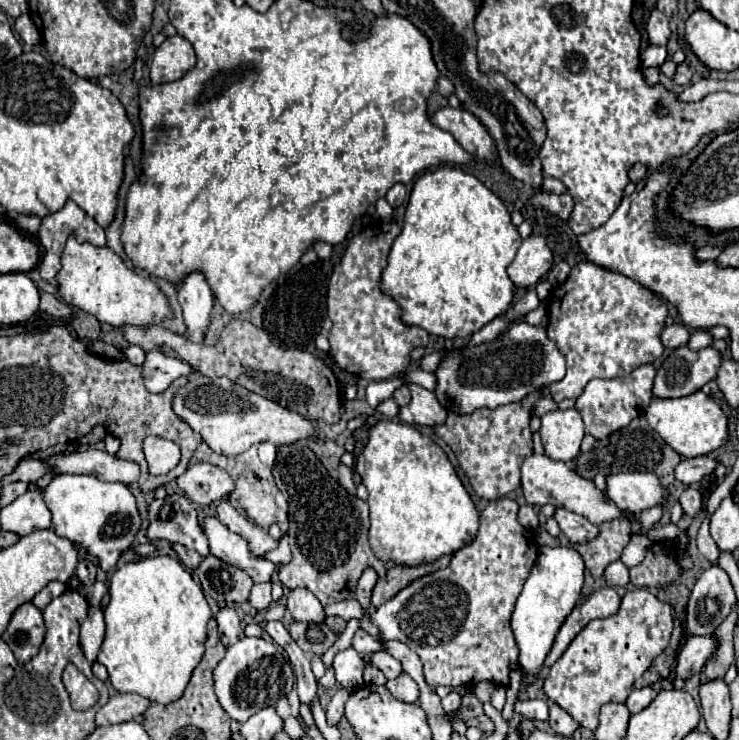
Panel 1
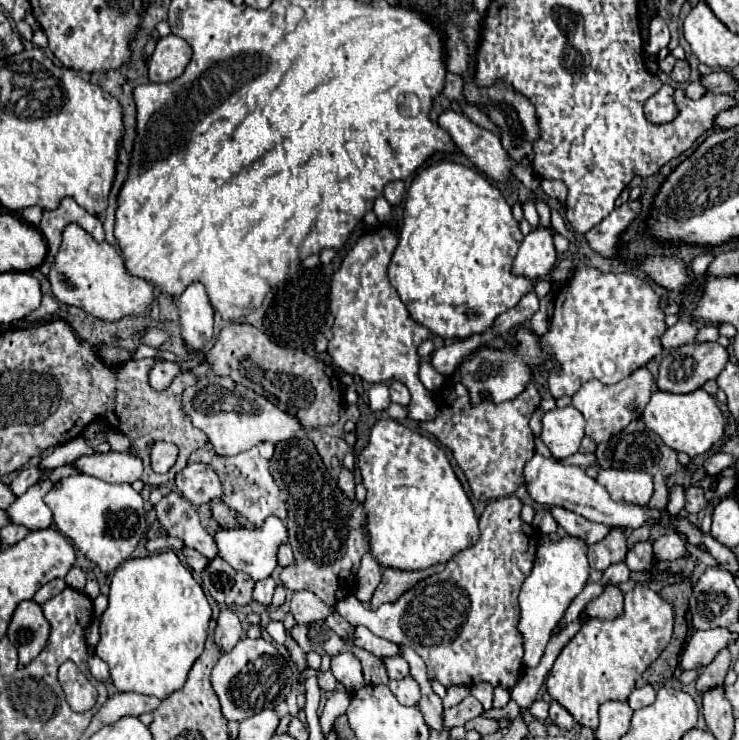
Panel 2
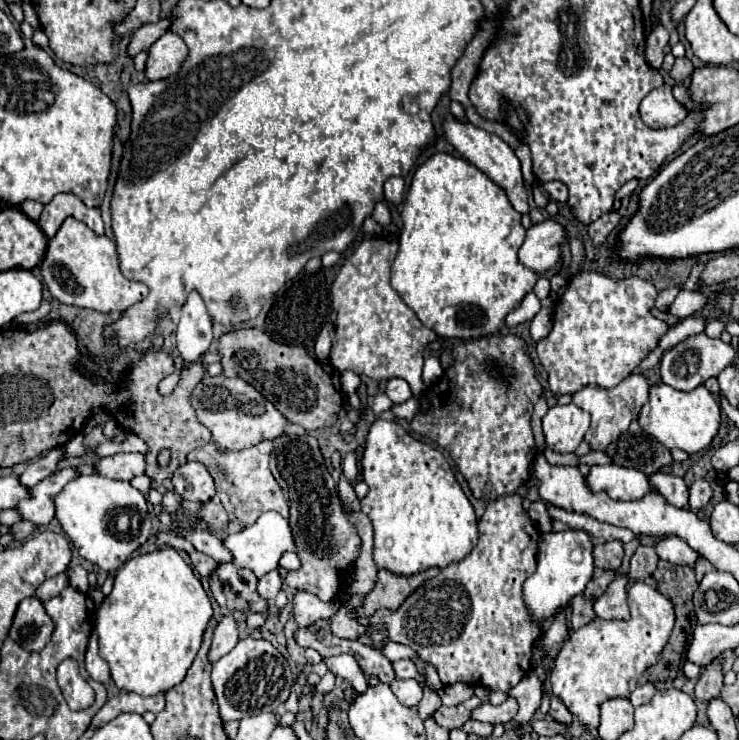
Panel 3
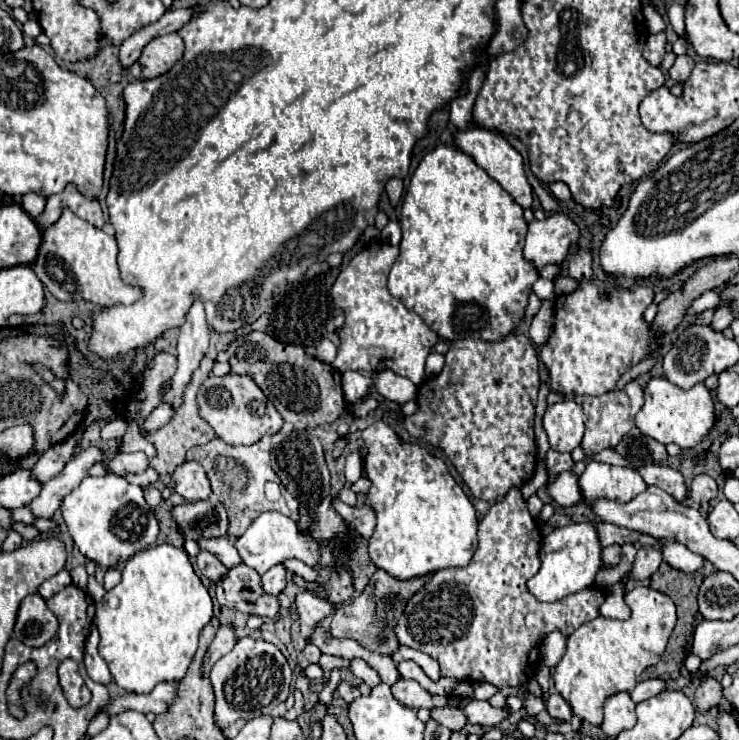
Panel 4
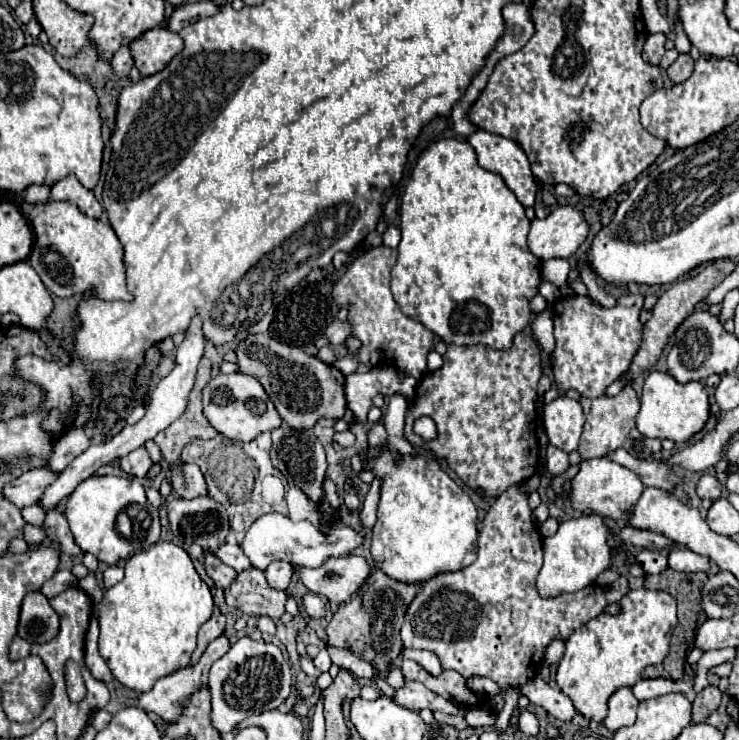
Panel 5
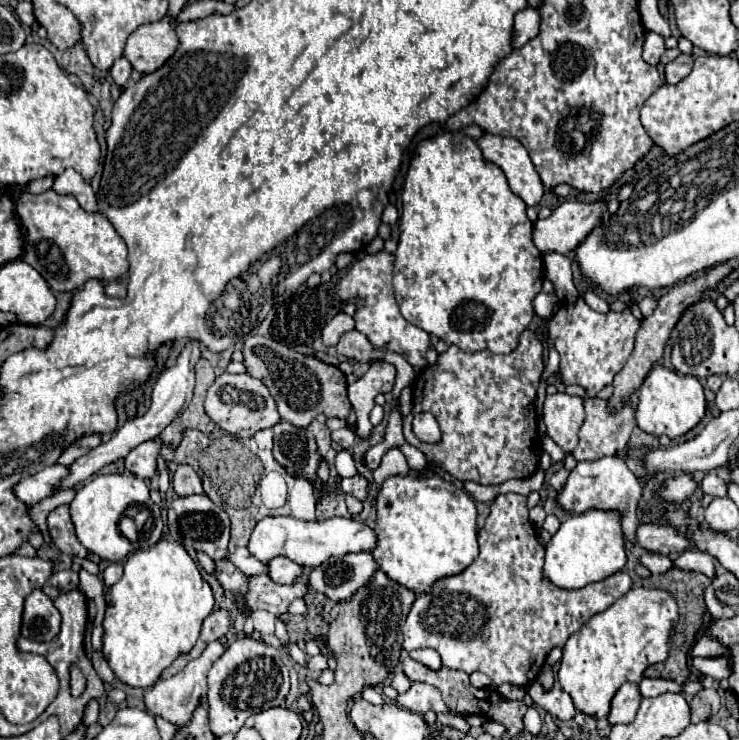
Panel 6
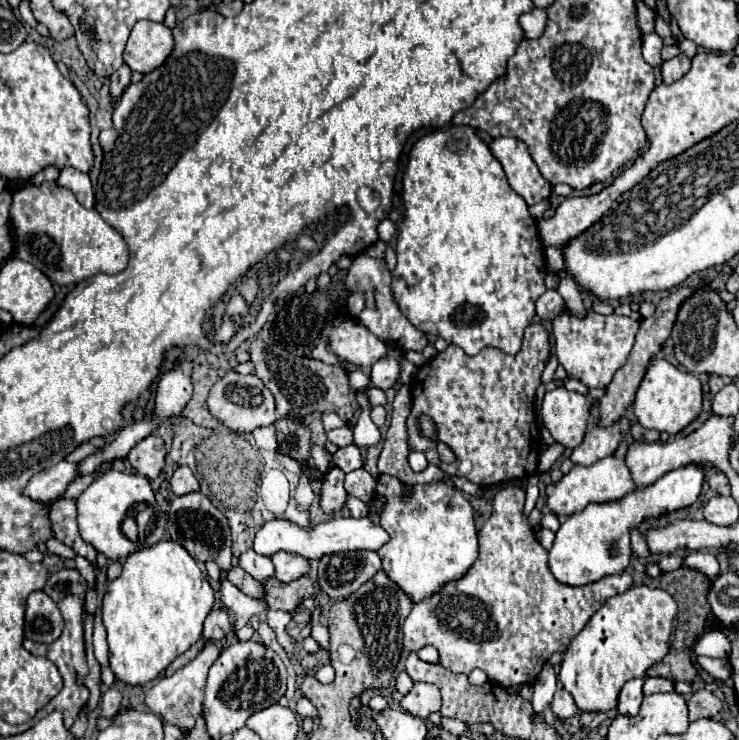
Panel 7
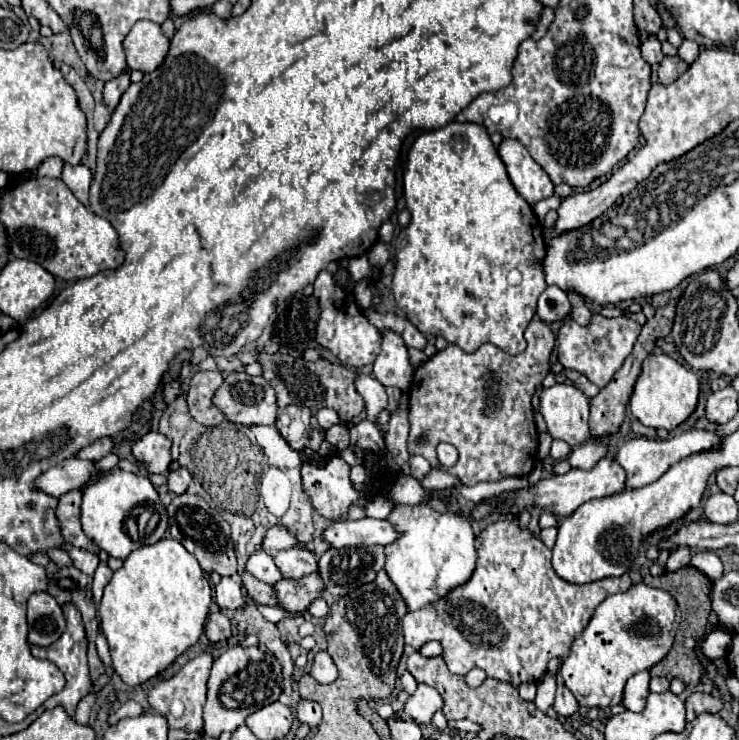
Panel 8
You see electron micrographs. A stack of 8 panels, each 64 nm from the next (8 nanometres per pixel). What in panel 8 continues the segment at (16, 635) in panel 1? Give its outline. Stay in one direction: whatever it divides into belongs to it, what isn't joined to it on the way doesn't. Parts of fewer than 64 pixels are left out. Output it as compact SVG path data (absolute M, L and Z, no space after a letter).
M34 592L28 598L28 642L36 646L50 646L66 630L60 604L48 592Z

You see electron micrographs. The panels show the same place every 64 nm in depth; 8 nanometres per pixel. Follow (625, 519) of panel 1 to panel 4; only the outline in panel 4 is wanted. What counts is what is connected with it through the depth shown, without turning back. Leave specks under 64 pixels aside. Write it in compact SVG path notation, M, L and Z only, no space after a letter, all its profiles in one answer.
M612 544L612 546L602 548L602 564L604 564L606 568L616 566L616 564L620 562L620 554L622 554L622 550L620 550L618 544Z

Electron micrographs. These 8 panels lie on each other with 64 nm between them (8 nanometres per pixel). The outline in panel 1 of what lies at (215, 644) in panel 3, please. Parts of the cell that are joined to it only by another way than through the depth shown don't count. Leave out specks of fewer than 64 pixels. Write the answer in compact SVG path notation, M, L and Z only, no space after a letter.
M222 608L216 614L216 622L218 622L218 632L220 632L222 644L232 646L242 634L242 624L240 624L236 610L234 608Z

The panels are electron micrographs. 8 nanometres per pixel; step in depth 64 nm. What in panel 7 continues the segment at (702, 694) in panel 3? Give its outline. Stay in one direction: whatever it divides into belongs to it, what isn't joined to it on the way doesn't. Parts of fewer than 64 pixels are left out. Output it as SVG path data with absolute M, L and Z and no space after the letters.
M696 690L688 700L688 710L690 710L690 722L700 718L714 718L722 710L722 702L716 694L708 690Z

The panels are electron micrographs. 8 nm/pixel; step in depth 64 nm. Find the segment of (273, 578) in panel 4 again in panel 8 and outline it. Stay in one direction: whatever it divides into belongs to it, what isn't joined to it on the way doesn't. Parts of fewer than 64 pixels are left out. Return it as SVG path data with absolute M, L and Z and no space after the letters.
M298 548L280 550L274 554L274 562L286 580L302 578L318 570L316 558L310 550L298 550Z

